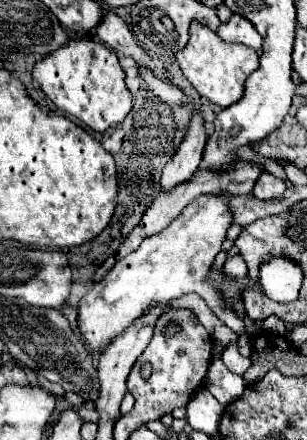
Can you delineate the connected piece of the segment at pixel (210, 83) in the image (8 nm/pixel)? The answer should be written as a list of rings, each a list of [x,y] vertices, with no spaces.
[[[198,21],[190,25],[190,41],[182,51],[176,53],[176,61],[186,79],[194,85],[194,89],[208,101],[220,105],[222,109],[242,99],[246,77],[260,65],[254,49],[244,45],[226,45],[224,41],[218,41],[218,35],[214,31],[206,29],[204,25],[198,25]]]

